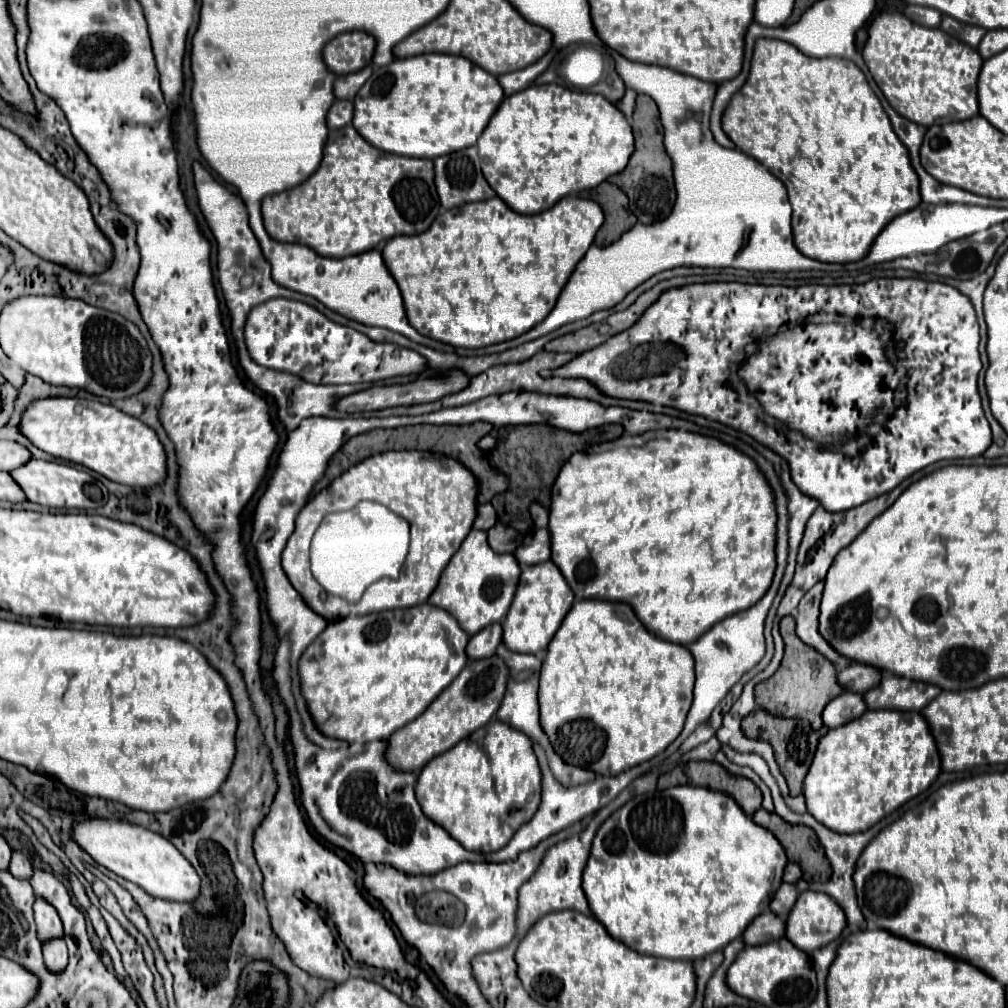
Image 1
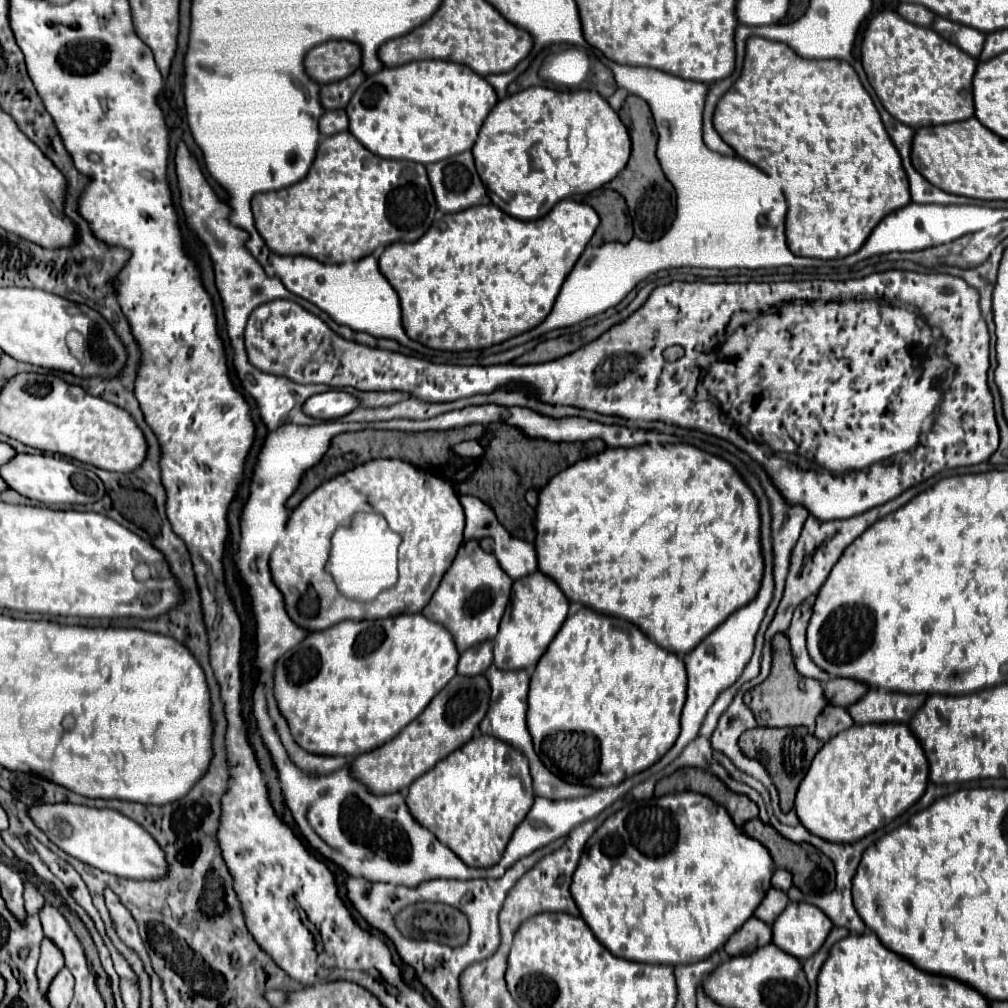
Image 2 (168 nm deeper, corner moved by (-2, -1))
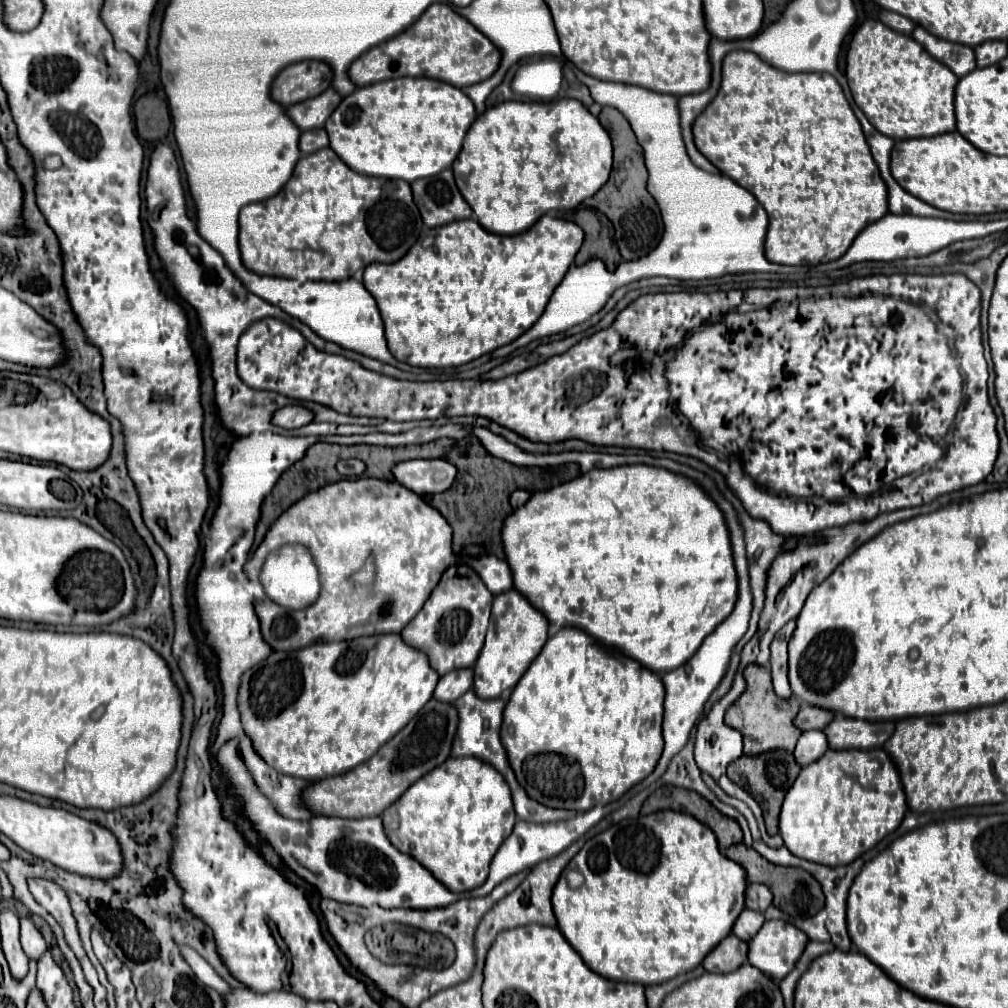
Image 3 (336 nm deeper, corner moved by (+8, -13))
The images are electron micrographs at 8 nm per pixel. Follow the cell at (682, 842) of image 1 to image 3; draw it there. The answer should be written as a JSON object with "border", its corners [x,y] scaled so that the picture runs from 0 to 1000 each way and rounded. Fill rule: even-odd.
{"border":[[[652,805],[640,811],[632,811],[632,813],[620,813],[612,818],[606,818],[602,824],[590,828],[588,832],[584,832],[578,842],[566,852],[566,856],[561,860],[561,864],[557,866],[553,878],[549,880],[549,906],[553,912],[553,922],[559,926],[559,930],[563,932],[563,936],[566,939],[570,939],[570,943],[578,949],[580,957],[590,963],[592,967],[598,967],[600,971],[606,973],[620,973],[620,975],[634,975],[634,977],[650,977],[650,975],[658,975],[664,973],[676,965],[682,965],[686,961],[689,961],[691,957],[695,957],[695,953],[699,951],[699,947],[711,938],[715,936],[723,926],[725,920],[729,916],[729,912],[733,910],[733,906],[739,902],[739,864],[737,860],[733,860],[729,854],[723,854],[721,850],[717,850],[713,846],[711,840],[711,832],[707,828],[707,824],[703,820],[699,820],[697,816],[693,816],[689,811],[682,809],[682,807],[672,807],[672,805]],[[566,864],[574,864],[578,866],[578,878],[574,880],[564,880],[563,868]]]}

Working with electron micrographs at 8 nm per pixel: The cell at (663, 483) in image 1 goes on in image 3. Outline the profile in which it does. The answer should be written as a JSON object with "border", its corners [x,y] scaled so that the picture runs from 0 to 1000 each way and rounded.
{"border":[[[618,461],[610,465],[588,465],[564,479],[559,479],[555,483],[549,483],[545,487],[529,489],[529,493],[519,501],[513,503],[501,517],[497,525],[497,537],[503,561],[507,561],[507,570],[511,584],[523,592],[533,606],[537,606],[545,618],[557,620],[557,622],[574,622],[576,626],[582,626],[586,632],[610,640],[618,644],[626,654],[634,656],[638,662],[650,668],[660,668],[676,662],[689,650],[697,634],[727,606],[731,596],[731,568],[727,563],[727,551],[725,551],[725,539],[721,521],[717,515],[715,505],[697,489],[695,483],[691,483],[686,475],[678,471],[670,471],[662,465],[652,465],[644,461]]]}

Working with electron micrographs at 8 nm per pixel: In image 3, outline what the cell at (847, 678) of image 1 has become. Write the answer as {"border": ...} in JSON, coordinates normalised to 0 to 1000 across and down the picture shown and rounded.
{"border":[[[799,699],[793,703],[793,707],[789,709],[787,717],[793,725],[805,725],[805,723],[813,723],[816,725],[826,713],[826,707],[824,705],[818,705],[818,703],[813,703],[813,701],[805,701],[805,699]]]}

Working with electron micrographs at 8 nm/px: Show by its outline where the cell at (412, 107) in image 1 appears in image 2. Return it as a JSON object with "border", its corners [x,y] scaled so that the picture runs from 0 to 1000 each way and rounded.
{"border":[[[424,59],[382,66],[362,78],[344,104],[346,130],[372,154],[432,162],[469,148],[477,122],[493,102],[481,76],[449,61]]]}

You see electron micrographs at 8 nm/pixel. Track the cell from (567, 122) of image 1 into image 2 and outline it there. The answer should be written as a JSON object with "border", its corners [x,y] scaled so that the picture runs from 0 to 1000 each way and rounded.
{"border":[[[525,86],[497,98],[481,118],[477,134],[469,146],[471,166],[487,199],[503,213],[521,219],[543,213],[553,199],[598,186],[622,164],[624,154],[624,130],[594,92],[582,88],[553,90],[545,86]]]}

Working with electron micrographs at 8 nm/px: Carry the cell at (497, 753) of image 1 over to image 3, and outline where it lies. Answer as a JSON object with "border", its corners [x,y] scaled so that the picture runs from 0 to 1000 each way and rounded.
{"border":[[[445,751],[439,759],[426,765],[420,773],[410,777],[384,805],[378,809],[384,832],[402,848],[414,852],[422,862],[430,866],[445,884],[459,886],[481,876],[485,868],[485,856],[495,838],[507,828],[511,818],[511,805],[507,785],[501,773],[487,759],[471,751]]]}

